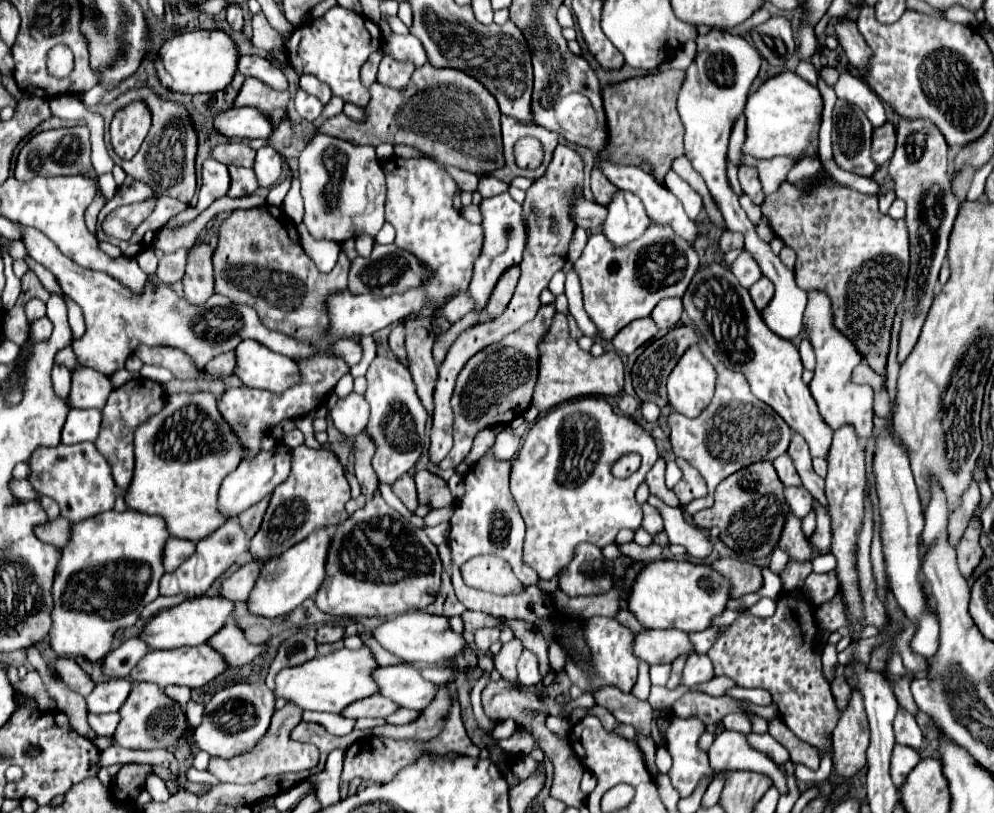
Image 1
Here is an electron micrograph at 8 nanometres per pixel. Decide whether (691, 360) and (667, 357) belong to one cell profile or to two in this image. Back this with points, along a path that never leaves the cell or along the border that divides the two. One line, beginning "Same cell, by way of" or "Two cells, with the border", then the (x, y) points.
Two cells, with the border (668, 409), (668, 377), (672, 369), (676, 367), (678, 361), (682, 358), (682, 355), (692, 345), (698, 344)

